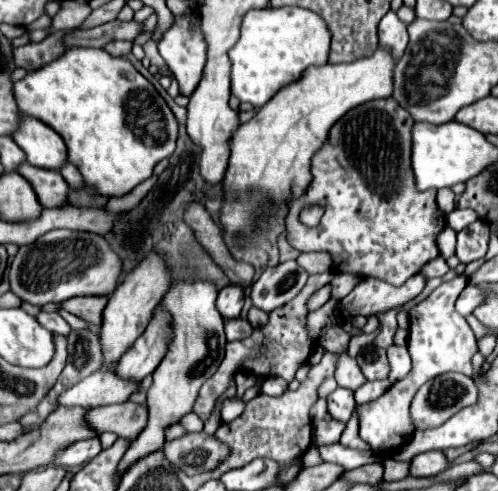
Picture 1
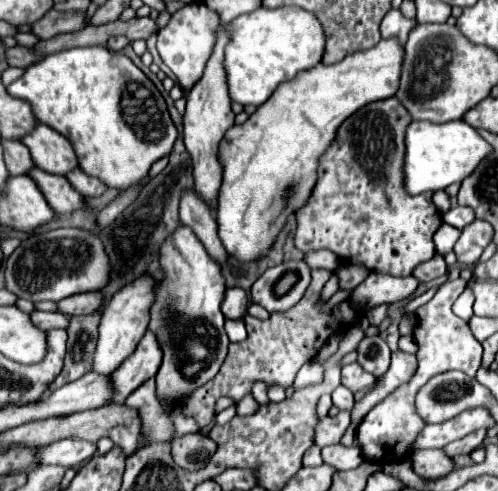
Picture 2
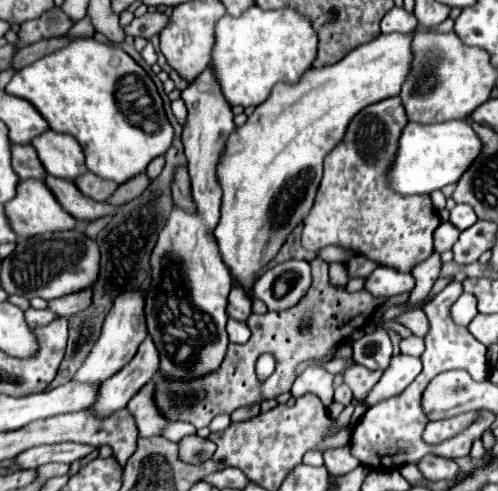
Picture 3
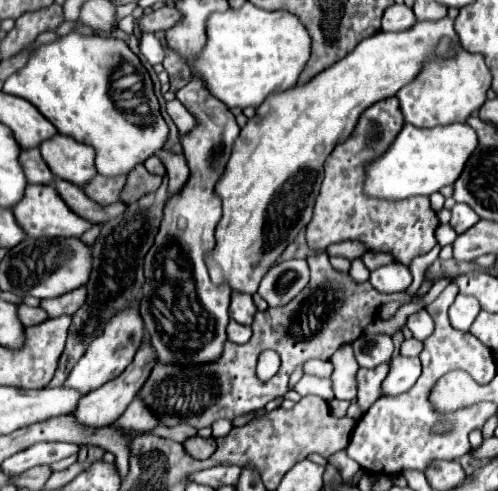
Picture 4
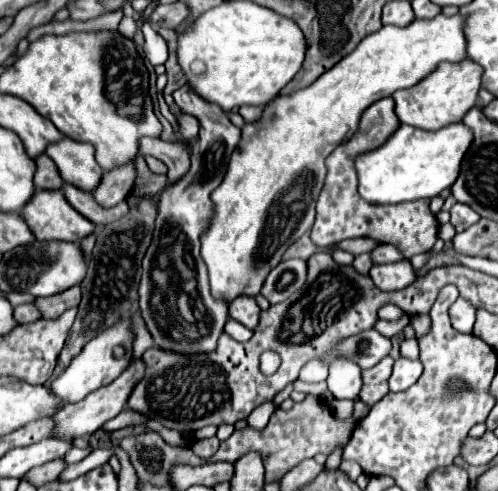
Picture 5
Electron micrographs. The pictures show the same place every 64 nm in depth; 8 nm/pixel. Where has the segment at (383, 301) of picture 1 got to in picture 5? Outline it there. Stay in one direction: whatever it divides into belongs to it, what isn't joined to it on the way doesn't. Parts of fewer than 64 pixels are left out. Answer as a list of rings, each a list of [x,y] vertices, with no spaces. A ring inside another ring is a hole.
[[[410,260],[392,262],[392,264],[374,264],[370,270],[370,276],[374,284],[384,292],[406,288],[408,284],[412,284],[412,280],[416,280]]]

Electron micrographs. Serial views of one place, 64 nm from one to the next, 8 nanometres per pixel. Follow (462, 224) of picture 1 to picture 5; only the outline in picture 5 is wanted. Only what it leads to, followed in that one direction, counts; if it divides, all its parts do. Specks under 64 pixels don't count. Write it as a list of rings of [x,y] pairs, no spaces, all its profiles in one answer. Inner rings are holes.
[[[456,202],[454,206],[452,206],[452,210],[450,210],[450,224],[456,228],[456,232],[462,232],[462,230],[466,230],[468,226],[472,226],[480,216],[468,206],[468,204],[460,204],[460,202]]]

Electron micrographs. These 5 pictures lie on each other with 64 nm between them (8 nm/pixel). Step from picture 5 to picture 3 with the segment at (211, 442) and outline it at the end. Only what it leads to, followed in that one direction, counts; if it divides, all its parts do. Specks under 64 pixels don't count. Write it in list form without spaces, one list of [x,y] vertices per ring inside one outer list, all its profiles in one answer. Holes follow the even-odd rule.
[[[186,436],[180,440],[180,458],[188,464],[202,464],[204,460],[212,458],[216,444],[208,438],[200,436]]]

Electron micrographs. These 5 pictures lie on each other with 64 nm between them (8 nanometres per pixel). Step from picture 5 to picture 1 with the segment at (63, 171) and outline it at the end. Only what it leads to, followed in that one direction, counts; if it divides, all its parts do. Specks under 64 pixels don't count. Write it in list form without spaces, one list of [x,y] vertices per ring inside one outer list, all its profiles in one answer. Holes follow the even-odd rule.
[[[22,114],[20,132],[16,132],[16,138],[12,140],[24,148],[28,164],[46,170],[60,170],[68,164],[68,148],[62,136],[32,116]]]

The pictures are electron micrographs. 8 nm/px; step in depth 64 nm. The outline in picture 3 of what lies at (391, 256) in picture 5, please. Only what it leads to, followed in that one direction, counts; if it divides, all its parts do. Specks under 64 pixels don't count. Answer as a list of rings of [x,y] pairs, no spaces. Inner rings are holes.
[[[354,256],[354,258],[350,258],[350,260],[346,262],[346,266],[348,266],[350,278],[352,278],[352,276],[364,276],[364,278],[368,278],[370,272],[372,272],[374,268],[378,268],[378,264],[376,264],[374,260],[368,260],[366,256]]]

